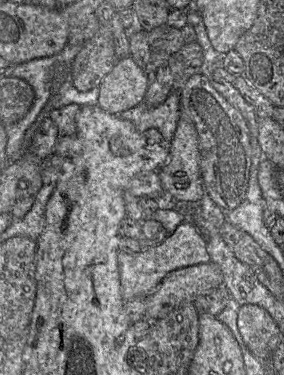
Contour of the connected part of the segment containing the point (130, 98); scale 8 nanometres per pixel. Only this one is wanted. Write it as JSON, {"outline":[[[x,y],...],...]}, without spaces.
{"outline":[[[131,56],[120,58],[99,85],[98,105],[119,115],[144,102],[148,77]]]}

